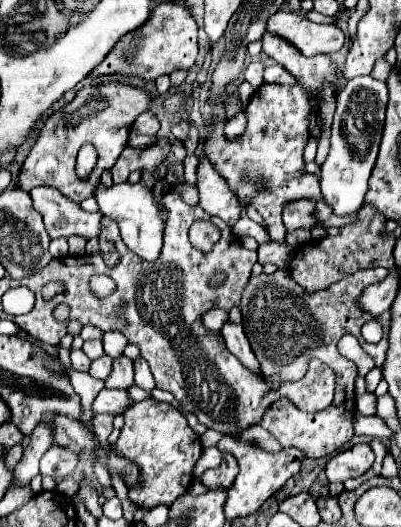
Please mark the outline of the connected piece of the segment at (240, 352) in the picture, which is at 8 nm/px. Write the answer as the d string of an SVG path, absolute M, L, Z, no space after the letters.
M227 323L223 325L221 329L221 335L227 343L227 349L249 369L253 371L257 377L261 375L261 367L257 365L257 359L255 359L255 353L251 351L251 345L243 333L243 327L241 325L235 325L235 323Z

